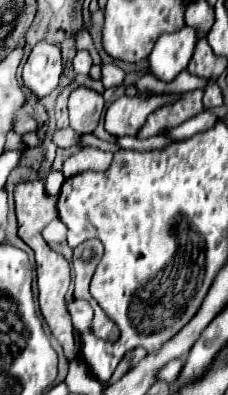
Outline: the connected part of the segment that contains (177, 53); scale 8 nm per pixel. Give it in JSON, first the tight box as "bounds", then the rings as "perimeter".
{"bounds":[148,25,198,81],"perimeter":[[[188,25],[176,33],[160,35],[148,57],[150,71],[162,81],[172,81],[182,69],[186,69],[196,41],[198,31]]]}

